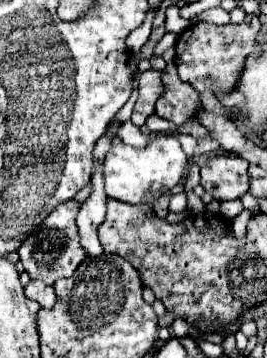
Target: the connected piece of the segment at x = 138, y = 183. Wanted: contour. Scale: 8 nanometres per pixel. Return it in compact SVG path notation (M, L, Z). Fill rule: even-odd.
M175 137L153 139L147 149L135 149L129 145L115 145L105 157L105 193L111 199L123 203L151 203L159 199L163 193L171 191L183 177L187 169L187 155L183 153L179 141Z

